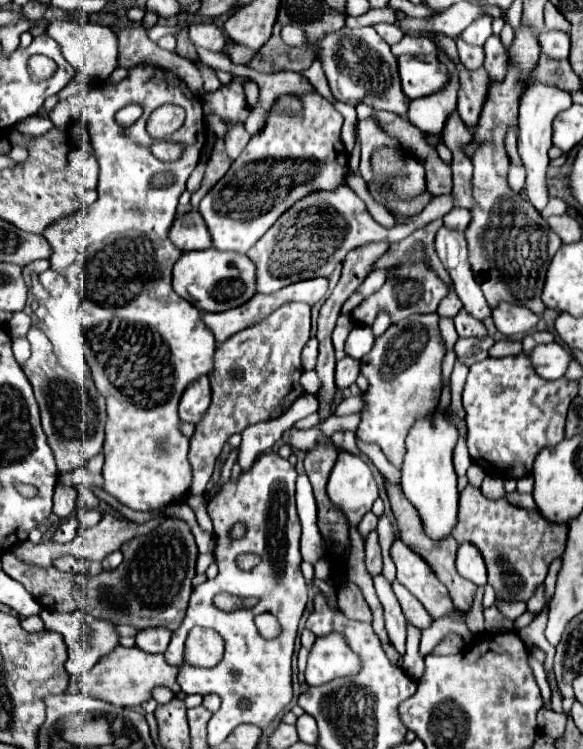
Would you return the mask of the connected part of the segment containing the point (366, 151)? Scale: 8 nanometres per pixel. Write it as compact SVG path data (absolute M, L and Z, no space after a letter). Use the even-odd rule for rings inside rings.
M368 117L364 121L358 121L358 133L360 133L360 175L364 177L364 181L374 181L376 175L372 171L372 165L370 165L370 155L374 151L374 147L380 147L380 145L398 145L396 139L388 137L376 123L374 117Z

